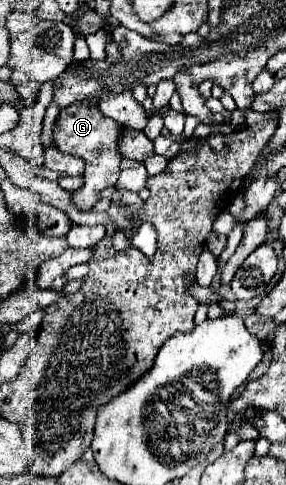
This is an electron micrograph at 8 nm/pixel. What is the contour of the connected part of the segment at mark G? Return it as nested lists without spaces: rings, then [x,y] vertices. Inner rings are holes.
[[[82,101],[78,105],[70,105],[62,109],[62,113],[56,119],[56,131],[54,131],[54,143],[62,153],[70,153],[76,157],[82,157],[86,161],[84,171],[84,185],[72,193],[72,203],[80,211],[90,211],[92,205],[98,199],[98,193],[106,187],[114,187],[116,179],[120,175],[120,153],[116,149],[116,137],[122,131],[122,125],[116,123],[110,117],[104,117],[98,107],[90,105],[90,101]]]

